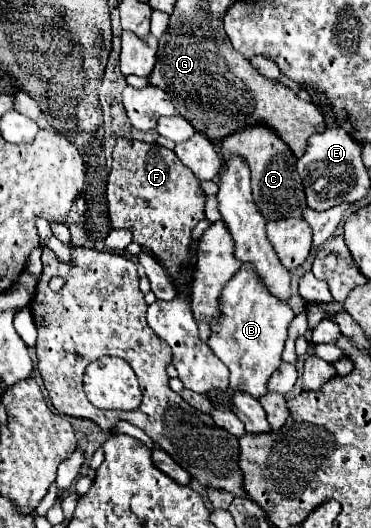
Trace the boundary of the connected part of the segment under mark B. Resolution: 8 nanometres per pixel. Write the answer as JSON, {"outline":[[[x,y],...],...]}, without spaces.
{"outline":[[[241,268],[235,278],[223,286],[219,296],[219,310],[219,318],[211,326],[207,344],[211,352],[229,368],[229,388],[259,400],[267,394],[269,376],[281,364],[283,344],[295,314],[287,304],[273,300],[273,296],[261,288],[261,280],[257,280],[249,268]]]}

